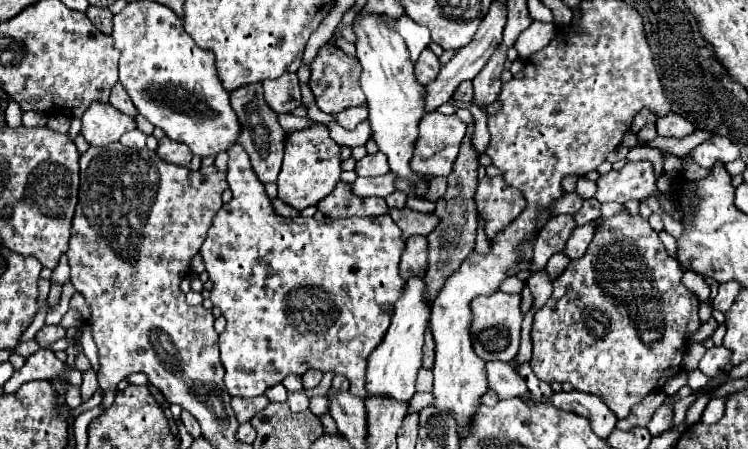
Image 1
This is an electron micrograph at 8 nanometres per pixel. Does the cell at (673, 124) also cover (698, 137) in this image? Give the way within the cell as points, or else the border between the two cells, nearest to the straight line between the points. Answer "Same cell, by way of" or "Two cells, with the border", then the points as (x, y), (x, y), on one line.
Two cells, with the border (658, 136), (683, 139), (684, 137), (687, 137), (688, 135), (694, 133), (694, 131), (699, 130)

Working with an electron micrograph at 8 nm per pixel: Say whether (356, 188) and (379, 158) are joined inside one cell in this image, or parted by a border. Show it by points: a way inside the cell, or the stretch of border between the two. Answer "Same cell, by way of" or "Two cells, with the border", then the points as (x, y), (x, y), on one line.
Two cells, with the border (358, 176), (377, 177), (384, 176), (386, 175), (386, 173), (390, 172)

